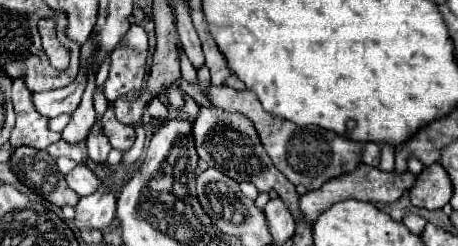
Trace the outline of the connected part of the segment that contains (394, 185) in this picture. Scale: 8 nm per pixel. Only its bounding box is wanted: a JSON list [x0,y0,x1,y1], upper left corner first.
[299,163,415,221]

